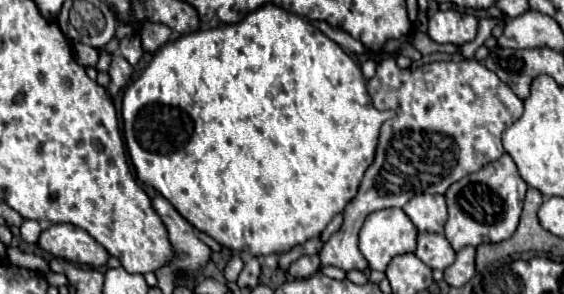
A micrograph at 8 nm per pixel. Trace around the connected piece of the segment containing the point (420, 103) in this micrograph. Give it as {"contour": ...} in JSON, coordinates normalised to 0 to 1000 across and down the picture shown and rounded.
{"contour":[[[688,194],[670,214],[667,255],[652,276],[652,316],[667,371],[695,371],[699,398],[681,412],[674,439],[667,541],[660,568],[649,575],[635,663],[613,697],[606,779],[592,793],[571,840],[571,908],[589,901],[610,922],[649,922],[649,881],[635,847],[635,786],[656,724],[684,704],[716,704],[720,684],[727,684],[727,670],[741,656],[787,656],[805,616],[819,609],[823,595],[844,588],[869,548],[879,548],[894,527],[894,500],[887,480],[890,446],[904,432],[911,412],[918,412],[918,398],[926,398],[926,344],[908,316],[901,289],[890,289],[890,276],[883,276],[879,248],[869,248],[848,207],[773,207],[762,221],[755,214],[734,241],[723,241],[709,235],[699,214],[699,201]]]}

